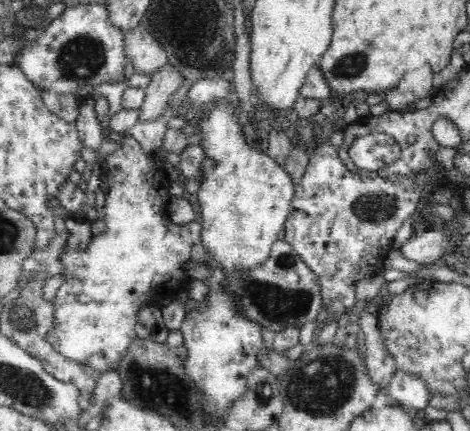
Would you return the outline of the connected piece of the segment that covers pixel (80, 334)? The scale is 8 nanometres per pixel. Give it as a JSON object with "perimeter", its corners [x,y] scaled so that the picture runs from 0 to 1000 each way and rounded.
{"perimeter":[[[266,313],[264,334],[232,357],[219,383],[226,531],[196,548],[183,580],[149,585],[140,561],[136,580],[123,589],[132,610],[132,626],[123,636],[136,643],[136,652],[111,696],[115,742],[98,775],[98,791],[143,835],[183,842],[204,856],[213,872],[230,858],[247,861],[281,794],[291,787],[287,731],[302,705],[330,698],[353,708],[406,645],[400,608],[447,608],[443,587],[426,564],[426,515],[370,520],[362,513],[355,480],[366,452],[357,448],[362,422],[349,404],[353,397],[345,397],[343,369],[332,357],[306,355],[285,320]]]}

